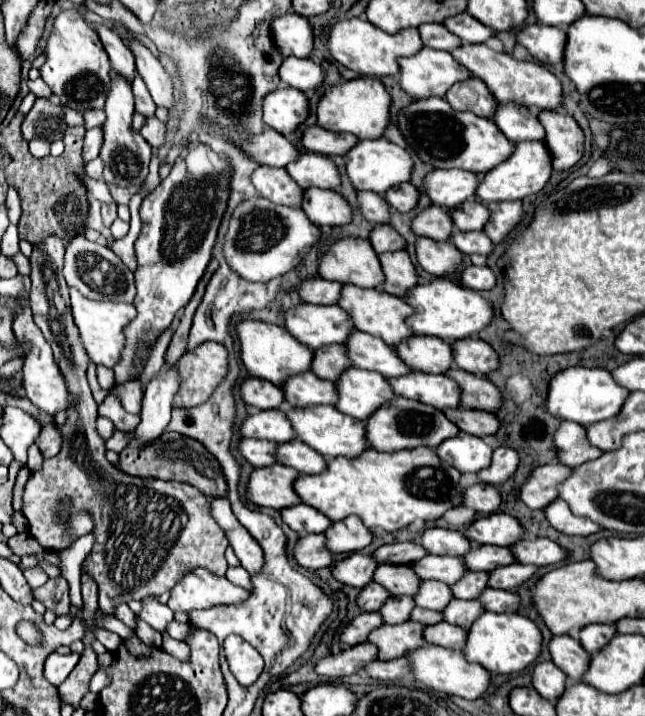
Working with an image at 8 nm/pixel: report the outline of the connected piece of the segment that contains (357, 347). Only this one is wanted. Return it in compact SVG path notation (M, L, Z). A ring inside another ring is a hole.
M360 330L352 332L346 348L352 364L358 368L376 370L386 378L398 378L412 372L412 368L404 364L392 344L386 344L382 338L364 334Z

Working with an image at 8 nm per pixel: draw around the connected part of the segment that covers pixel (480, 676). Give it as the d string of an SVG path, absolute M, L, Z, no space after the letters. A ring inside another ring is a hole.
M438 646L418 648L410 654L410 664L412 664L412 674L418 682L422 682L424 686L428 686L436 692L446 692L450 696L476 700L490 686L490 672L486 668L482 668L480 664L468 662L464 652L458 652L452 648L438 648Z

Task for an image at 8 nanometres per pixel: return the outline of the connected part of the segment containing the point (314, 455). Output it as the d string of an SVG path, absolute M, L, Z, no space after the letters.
M292 440L278 446L278 462L296 468L300 474L320 474L326 470L322 454L306 446L302 440Z

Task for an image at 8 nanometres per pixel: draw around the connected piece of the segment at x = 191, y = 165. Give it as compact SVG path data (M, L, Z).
M190 142L190 146L178 156L172 172L158 184L158 188L148 194L142 200L140 206L140 218L142 218L142 230L136 238L136 258L138 258L138 270L136 270L136 288L138 294L134 298L134 306L138 310L138 316L126 326L126 348L122 352L120 364L114 368L116 382L124 384L134 370L132 360L136 352L136 344L146 340L148 344L154 344L156 338L172 324L172 318L178 310L182 310L188 300L192 298L210 258L212 258L212 248L216 244L218 228L222 222L222 216L228 206L230 198L230 180L232 180L232 166L226 158L226 154L214 152L210 146L200 144L200 142Z

